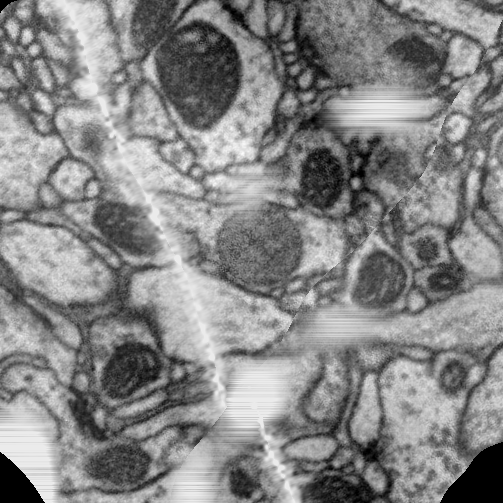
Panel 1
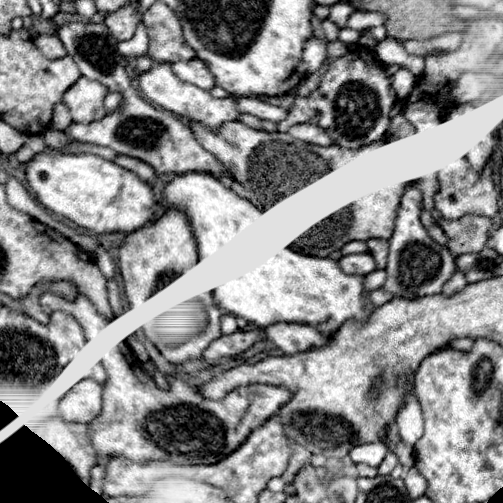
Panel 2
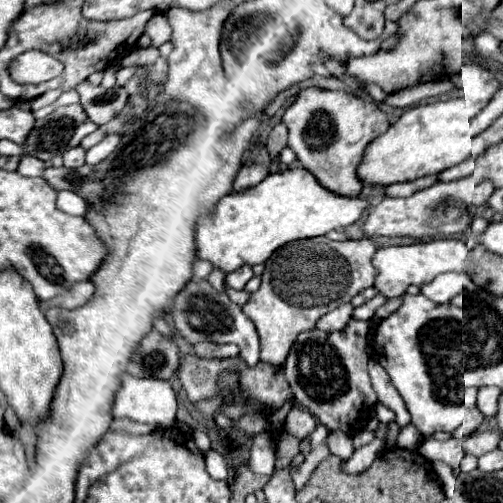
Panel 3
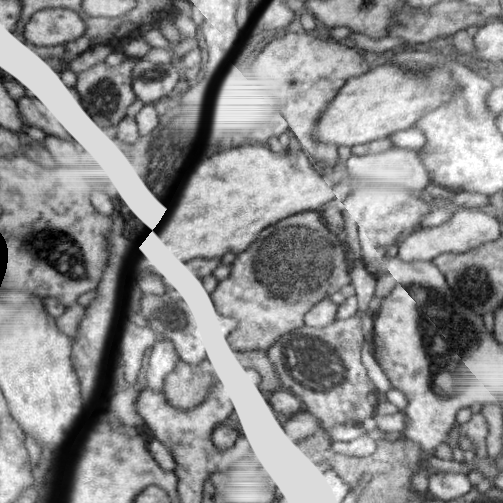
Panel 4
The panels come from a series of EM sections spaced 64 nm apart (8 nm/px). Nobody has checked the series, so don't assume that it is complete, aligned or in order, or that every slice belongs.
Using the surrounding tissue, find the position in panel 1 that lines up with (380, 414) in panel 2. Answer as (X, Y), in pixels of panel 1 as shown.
(331, 413)

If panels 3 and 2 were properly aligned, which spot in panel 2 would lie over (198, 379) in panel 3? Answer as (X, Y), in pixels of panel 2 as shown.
(472, 227)

